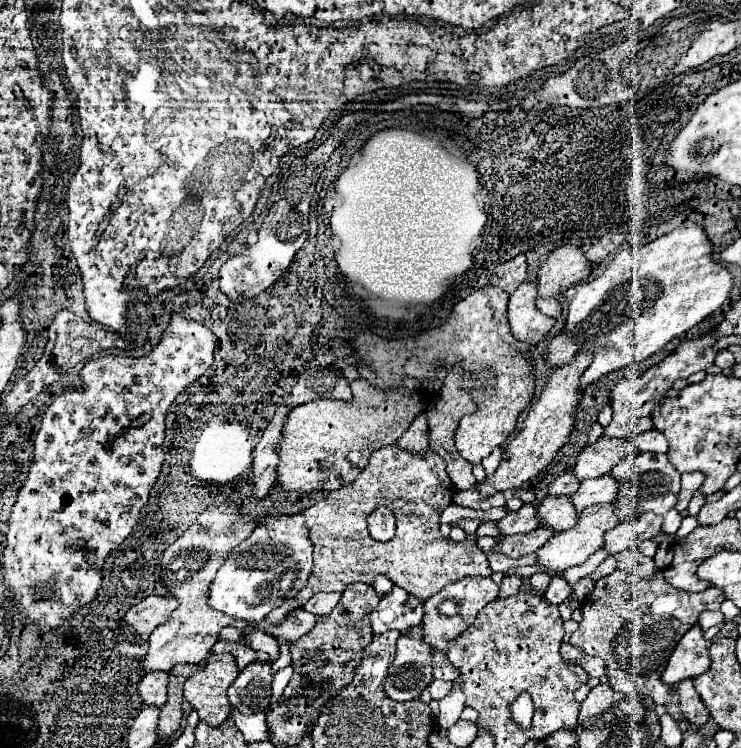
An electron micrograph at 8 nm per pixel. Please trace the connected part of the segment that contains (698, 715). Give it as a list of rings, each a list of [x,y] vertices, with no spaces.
[[[690,679],[678,683],[676,695],[678,695],[678,699],[680,699],[680,711],[682,711],[684,719],[686,719],[690,725],[700,727],[700,725],[704,725],[704,723],[708,721],[706,707],[702,705],[702,699],[700,699],[698,693],[694,691]]]

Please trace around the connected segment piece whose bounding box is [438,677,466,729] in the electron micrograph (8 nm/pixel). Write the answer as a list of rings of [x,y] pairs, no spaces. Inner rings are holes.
[[[458,677],[456,681],[452,681],[452,689],[448,693],[448,697],[440,699],[440,727],[448,729],[450,725],[454,725],[460,719],[460,713],[464,709],[464,691],[462,691],[462,679]]]

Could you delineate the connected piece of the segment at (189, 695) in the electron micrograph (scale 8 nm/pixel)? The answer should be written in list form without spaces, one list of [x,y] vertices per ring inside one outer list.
[[[212,653],[204,669],[184,683],[184,699],[198,711],[200,719],[216,727],[230,715],[226,689],[238,677],[230,653]]]

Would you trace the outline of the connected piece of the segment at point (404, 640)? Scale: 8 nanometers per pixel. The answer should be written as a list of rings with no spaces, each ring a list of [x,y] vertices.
[[[402,635],[398,639],[396,645],[396,659],[388,669],[388,677],[384,683],[384,693],[392,699],[392,701],[414,701],[420,697],[420,693],[428,687],[428,683],[432,681],[432,669],[430,669],[430,647],[422,645],[422,641],[418,641],[418,637],[406,637]]]

